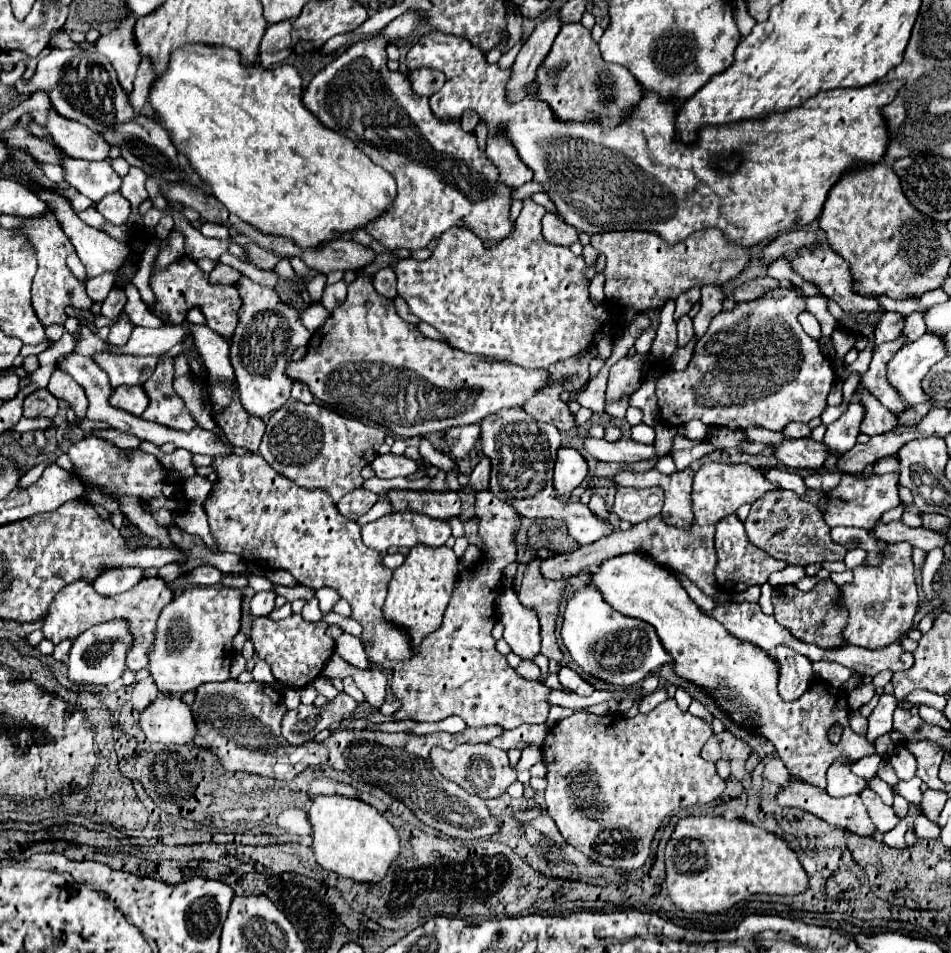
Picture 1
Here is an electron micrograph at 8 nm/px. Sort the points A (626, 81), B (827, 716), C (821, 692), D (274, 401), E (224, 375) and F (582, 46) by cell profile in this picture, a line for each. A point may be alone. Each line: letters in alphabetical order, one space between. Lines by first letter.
A F
B C
D
E

